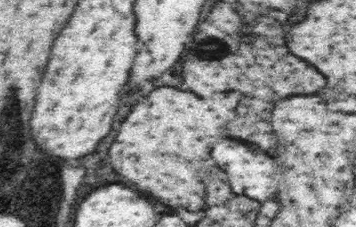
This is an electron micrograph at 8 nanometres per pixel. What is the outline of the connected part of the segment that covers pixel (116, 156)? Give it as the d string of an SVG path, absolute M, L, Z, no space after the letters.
M159 87L147 95L145 101L137 103L133 111L127 115L127 119L121 125L119 135L115 137L109 159L119 175L123 175L127 181L137 185L139 191L145 191L153 197L157 197L161 203L169 207L185 207L189 211L199 211L205 205L205 185L199 179L199 169L205 165L203 161L209 159L211 147L217 141L215 137L221 135L223 129L215 133L207 133L213 123L213 111L207 103L207 99L197 97L191 91L179 91L173 87Z

